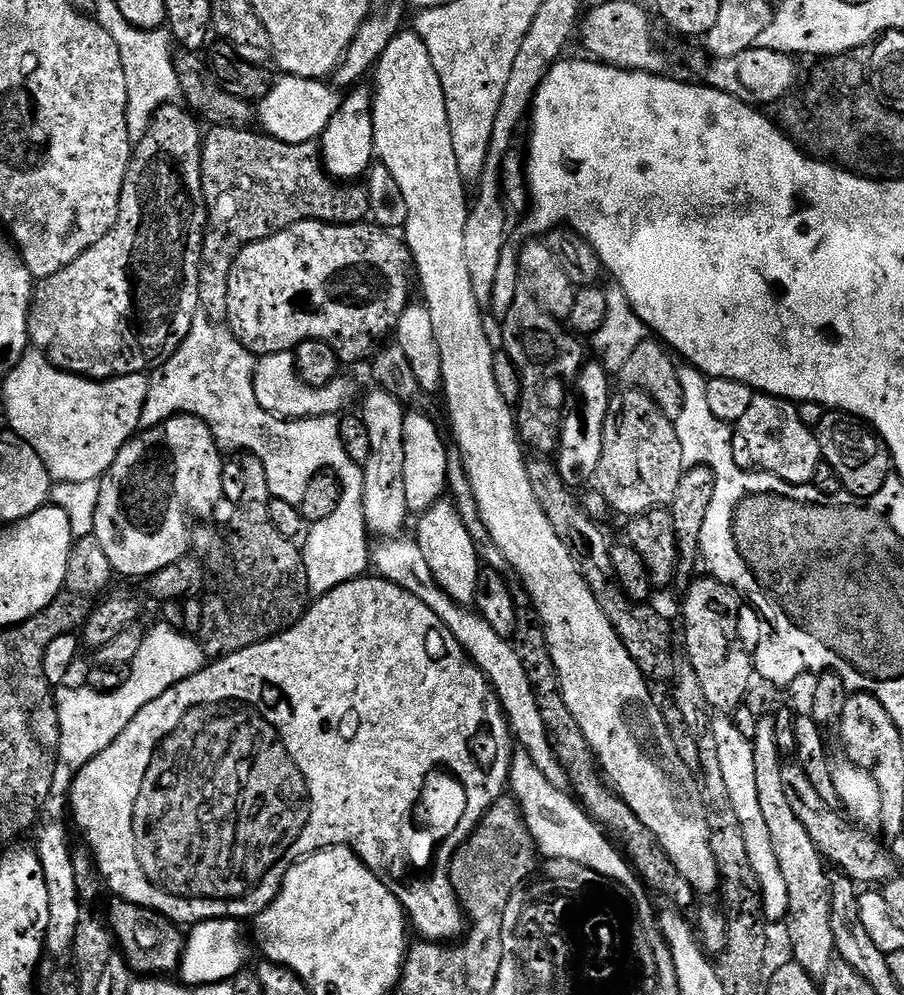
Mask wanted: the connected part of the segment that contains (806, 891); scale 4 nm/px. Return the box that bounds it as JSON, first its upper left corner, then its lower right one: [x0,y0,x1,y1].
[752,718,836,978]

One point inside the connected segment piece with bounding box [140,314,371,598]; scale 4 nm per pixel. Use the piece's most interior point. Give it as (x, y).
(211, 376)

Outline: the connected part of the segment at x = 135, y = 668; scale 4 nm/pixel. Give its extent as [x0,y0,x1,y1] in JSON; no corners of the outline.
[52,622,206,797]

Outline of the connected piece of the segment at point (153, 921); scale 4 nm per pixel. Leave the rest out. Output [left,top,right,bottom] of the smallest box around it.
[106,898,185,974]

